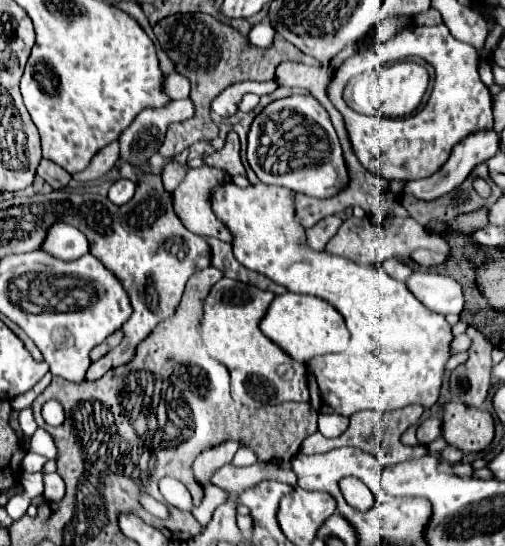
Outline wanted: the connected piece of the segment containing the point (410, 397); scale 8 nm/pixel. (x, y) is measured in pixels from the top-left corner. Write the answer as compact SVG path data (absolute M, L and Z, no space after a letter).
M223 184L213 192L211 202L215 206L215 214L233 232L233 254L243 266L265 274L273 282L287 286L287 290L291 292L319 296L343 314L351 332L349 348L343 350L337 358L315 356L305 364L311 406L317 412L351 416L353 412L367 408L377 412L391 412L411 404L421 404L425 410L429 410L439 400L439 392L445 382L445 364L451 358L451 342L455 338L451 332L451 324L445 320L443 314L425 308L403 282L393 280L387 272L375 266L359 266L347 258L311 250L307 246L303 226L299 226L299 222L295 220L293 192L287 188L251 184L243 190L235 184Z

